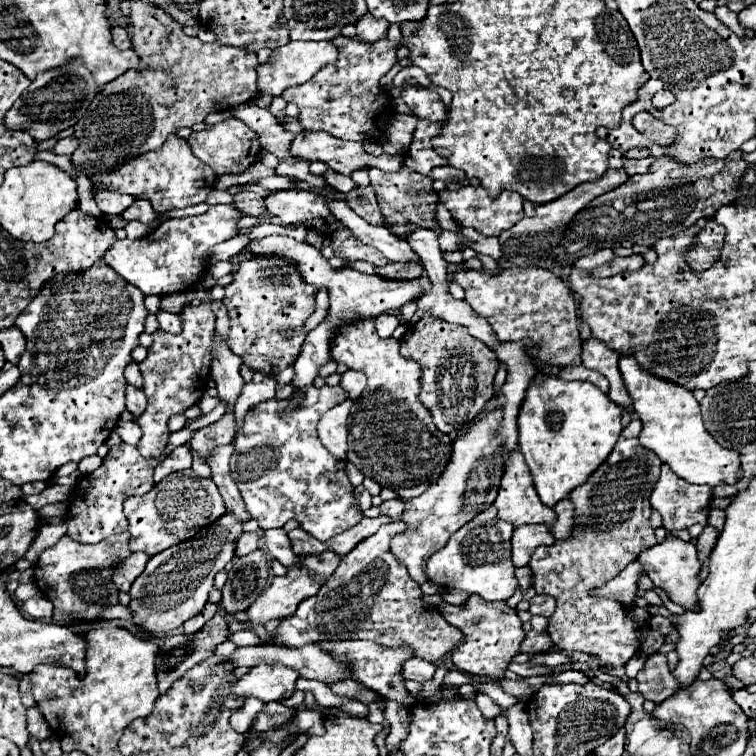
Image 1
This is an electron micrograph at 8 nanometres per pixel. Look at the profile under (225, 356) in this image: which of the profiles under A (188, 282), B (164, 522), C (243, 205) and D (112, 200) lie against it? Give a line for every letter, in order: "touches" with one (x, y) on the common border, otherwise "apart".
A: apart
B: apart
C: apart
D: apart

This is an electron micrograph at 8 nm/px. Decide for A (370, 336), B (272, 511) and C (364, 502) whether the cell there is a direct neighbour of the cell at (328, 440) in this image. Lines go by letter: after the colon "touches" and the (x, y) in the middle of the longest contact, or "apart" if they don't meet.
A: touches (346, 428)
B: touches (319, 437)
C: apart

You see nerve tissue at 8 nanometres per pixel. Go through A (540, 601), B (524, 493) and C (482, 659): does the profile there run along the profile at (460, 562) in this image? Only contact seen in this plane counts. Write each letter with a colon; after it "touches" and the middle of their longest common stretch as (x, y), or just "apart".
A: apart
B: touches (502, 518)
C: touches (487, 600)

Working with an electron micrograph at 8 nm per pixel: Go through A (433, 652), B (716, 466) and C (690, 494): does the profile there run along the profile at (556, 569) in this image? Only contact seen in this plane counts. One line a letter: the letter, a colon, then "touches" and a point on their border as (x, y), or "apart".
A: apart
B: touches (643, 443)
C: touches (653, 488)

